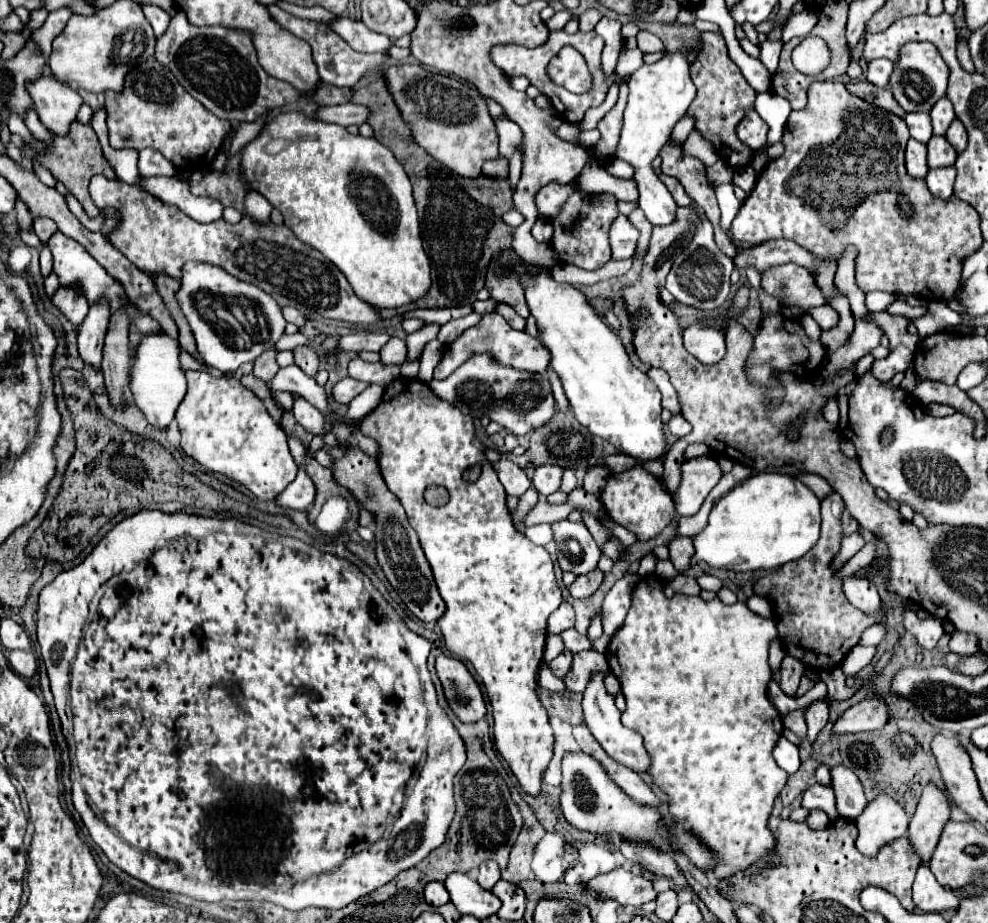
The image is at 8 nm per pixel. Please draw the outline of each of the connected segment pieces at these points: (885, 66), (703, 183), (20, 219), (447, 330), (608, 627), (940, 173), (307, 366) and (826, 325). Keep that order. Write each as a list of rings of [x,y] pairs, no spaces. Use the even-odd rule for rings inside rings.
[[[878,58],[878,60],[870,60],[868,62],[868,70],[866,70],[866,78],[872,82],[872,84],[878,84],[878,86],[888,86],[888,78],[892,74],[892,68],[894,64],[884,60],[884,58]]]
[[[668,142],[660,150],[660,158],[662,158],[660,170],[664,174],[680,180],[686,194],[704,210],[706,218],[712,222],[714,234],[716,234],[716,244],[720,246],[720,250],[728,258],[736,258],[736,246],[728,240],[728,236],[720,228],[720,210],[718,210],[712,186],[708,186],[706,166],[698,158],[682,154],[682,144],[676,144],[676,142]]]
[[[20,198],[16,201],[15,209],[17,211],[17,222],[20,229],[27,230],[27,227],[32,227],[32,218],[28,207]]]
[[[470,314],[470,316],[464,316],[464,318],[458,318],[458,320],[450,320],[448,324],[444,324],[440,328],[440,334],[438,334],[438,340],[448,346],[448,342],[456,340],[464,330],[472,328],[472,324],[478,324],[482,320],[482,314]]]
[[[624,574],[624,578],[618,580],[606,594],[602,604],[602,624],[606,636],[612,636],[622,626],[626,612],[630,608],[632,584],[636,584],[638,580],[640,580],[638,574]]]
[[[936,168],[930,170],[926,176],[926,184],[928,190],[936,196],[936,198],[950,198],[954,192],[954,180],[956,180],[956,168]]]
[[[296,348],[294,350],[294,358],[296,358],[296,366],[300,366],[308,376],[316,376],[318,368],[320,368],[320,360],[318,356],[310,350],[310,348]]]
[[[828,304],[820,306],[820,308],[810,308],[808,314],[816,320],[816,324],[822,328],[822,330],[830,330],[838,324],[838,312],[834,308],[830,308]]]

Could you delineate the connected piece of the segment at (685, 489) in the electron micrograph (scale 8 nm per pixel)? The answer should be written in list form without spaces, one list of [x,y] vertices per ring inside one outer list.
[[[700,456],[684,462],[682,484],[676,490],[676,498],[674,498],[676,514],[694,516],[720,478],[722,478],[722,470],[718,462],[710,456]]]

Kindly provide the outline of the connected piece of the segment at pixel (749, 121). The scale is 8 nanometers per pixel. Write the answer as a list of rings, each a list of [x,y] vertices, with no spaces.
[[[748,110],[748,116],[738,124],[738,138],[748,144],[752,150],[760,150],[766,146],[768,124],[758,116],[756,110]]]

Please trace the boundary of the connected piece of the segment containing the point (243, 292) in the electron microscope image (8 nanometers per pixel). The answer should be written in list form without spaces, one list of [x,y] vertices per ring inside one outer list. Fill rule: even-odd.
[[[188,262],[178,292],[180,308],[190,322],[202,360],[222,372],[234,372],[240,364],[256,360],[284,334],[286,320],[278,302],[254,284],[236,280],[218,266]]]

